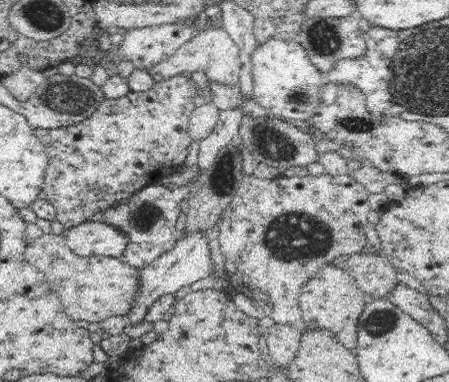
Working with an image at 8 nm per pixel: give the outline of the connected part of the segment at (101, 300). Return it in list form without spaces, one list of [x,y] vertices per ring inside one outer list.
[[[42,233],[40,237],[29,242],[25,249],[24,259],[46,276],[49,285],[58,295],[65,313],[74,321],[99,323],[114,316],[128,317],[134,310],[135,300],[141,287],[139,269],[121,263],[116,260],[116,257],[80,257],[68,247],[65,236]]]

